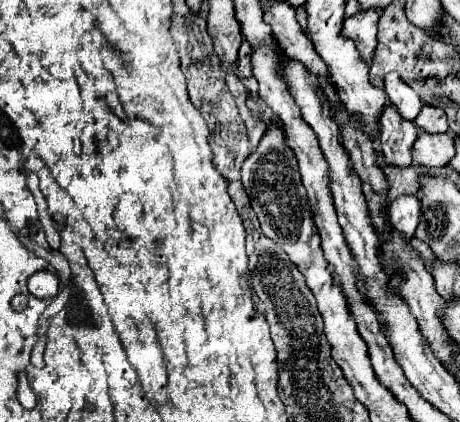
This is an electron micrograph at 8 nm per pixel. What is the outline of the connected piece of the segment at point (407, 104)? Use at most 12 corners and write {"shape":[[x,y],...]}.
{"shape":[[397,72],[383,80],[389,104],[405,120],[415,120],[421,98]]}

